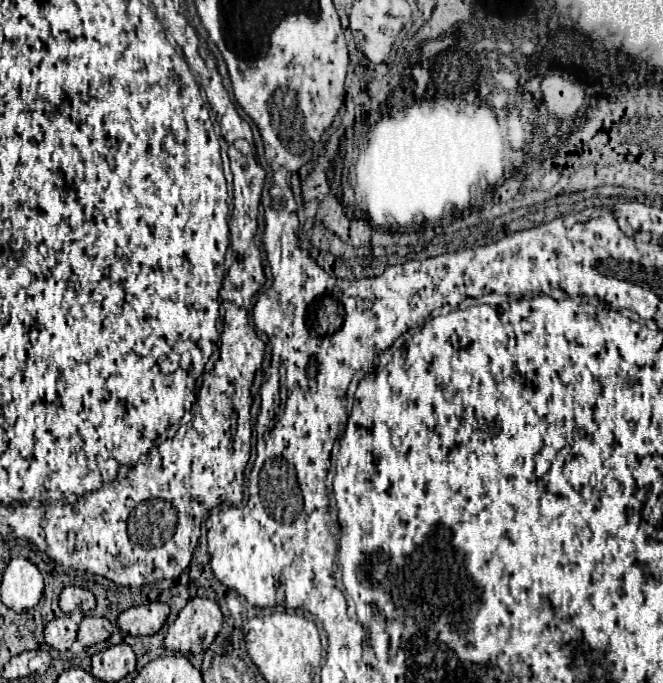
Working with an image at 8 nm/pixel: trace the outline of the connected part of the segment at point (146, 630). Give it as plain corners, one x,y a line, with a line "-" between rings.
162,602
132,606
118,616
118,626
120,630
134,636
150,636
162,628
162,624
168,618
168,612
170,612
168,604
162,604

